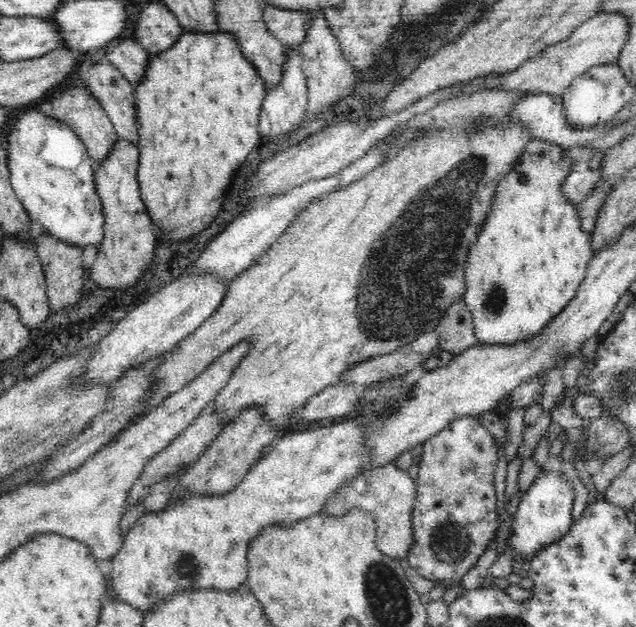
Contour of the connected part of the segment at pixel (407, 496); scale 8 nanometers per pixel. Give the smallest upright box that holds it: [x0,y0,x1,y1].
[324,461,416,562]

